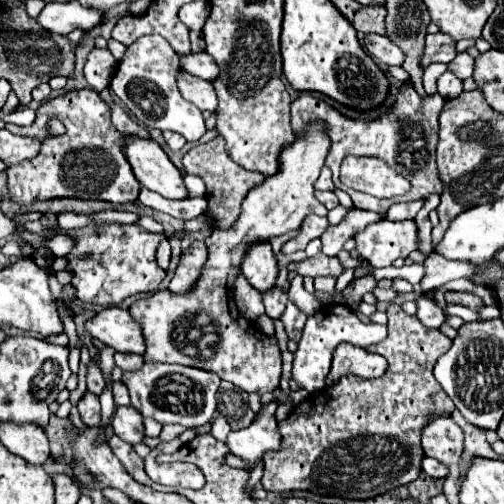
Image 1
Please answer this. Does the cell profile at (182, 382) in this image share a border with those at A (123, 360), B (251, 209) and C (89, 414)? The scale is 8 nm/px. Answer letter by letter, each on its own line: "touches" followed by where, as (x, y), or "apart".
A: touches (135, 370)
B: touches (187, 365)
C: apart

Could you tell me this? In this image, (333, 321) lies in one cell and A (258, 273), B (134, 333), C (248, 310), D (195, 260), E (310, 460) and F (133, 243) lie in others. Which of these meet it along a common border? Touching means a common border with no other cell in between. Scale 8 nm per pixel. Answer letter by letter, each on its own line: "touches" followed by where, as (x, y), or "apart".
A: apart
B: apart
C: apart
D: apart
E: touches (382, 339)
F: apart

